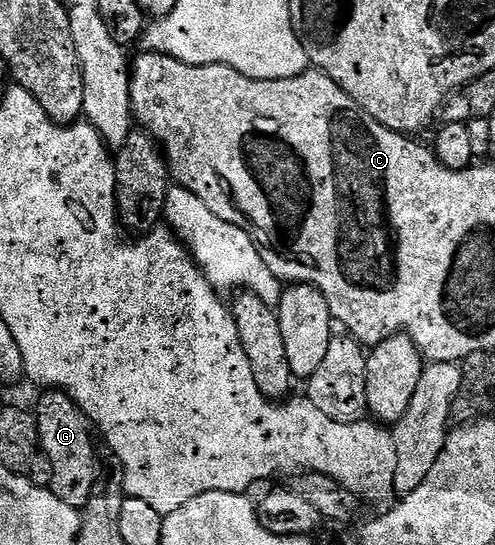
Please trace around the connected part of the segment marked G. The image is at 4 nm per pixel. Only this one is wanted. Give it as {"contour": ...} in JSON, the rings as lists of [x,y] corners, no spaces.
{"contour":[[[62,391],[41,392],[40,402],[34,408],[34,416],[38,423],[38,435],[42,443],[42,451],[52,464],[52,493],[66,507],[74,507],[83,511],[94,487],[102,476],[102,461],[96,458],[96,445],[92,442],[94,426],[83,411]]]}

